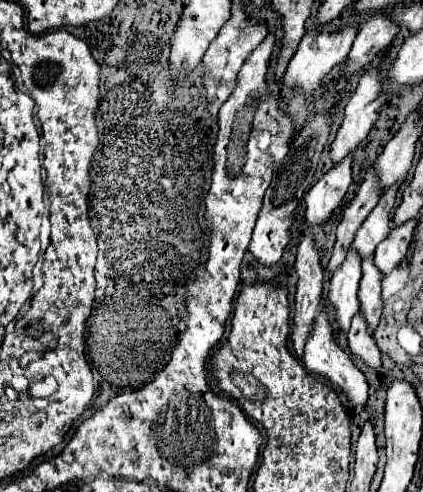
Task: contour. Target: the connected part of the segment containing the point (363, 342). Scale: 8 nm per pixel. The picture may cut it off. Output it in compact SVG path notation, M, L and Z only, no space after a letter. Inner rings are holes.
M357 312L353 316L351 328L347 332L347 340L349 340L349 348L355 356L359 356L365 364L369 364L375 370L381 368L381 352L375 344L373 332L369 332L365 326L365 318L361 318L361 312Z

